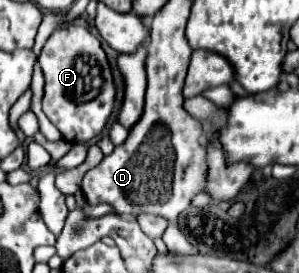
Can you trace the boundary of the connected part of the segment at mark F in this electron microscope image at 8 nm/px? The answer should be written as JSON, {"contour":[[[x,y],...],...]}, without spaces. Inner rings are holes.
{"contour":[[[62,26],[44,44],[38,56],[38,64],[46,80],[42,104],[44,114],[62,132],[66,142],[90,142],[104,128],[112,112],[116,94],[110,66],[100,40],[84,26]]]}

